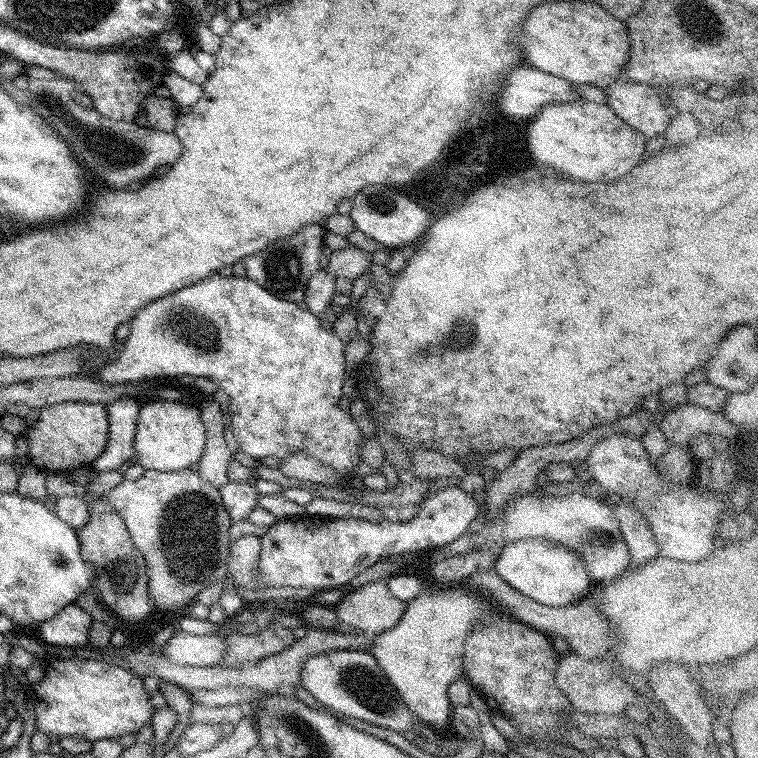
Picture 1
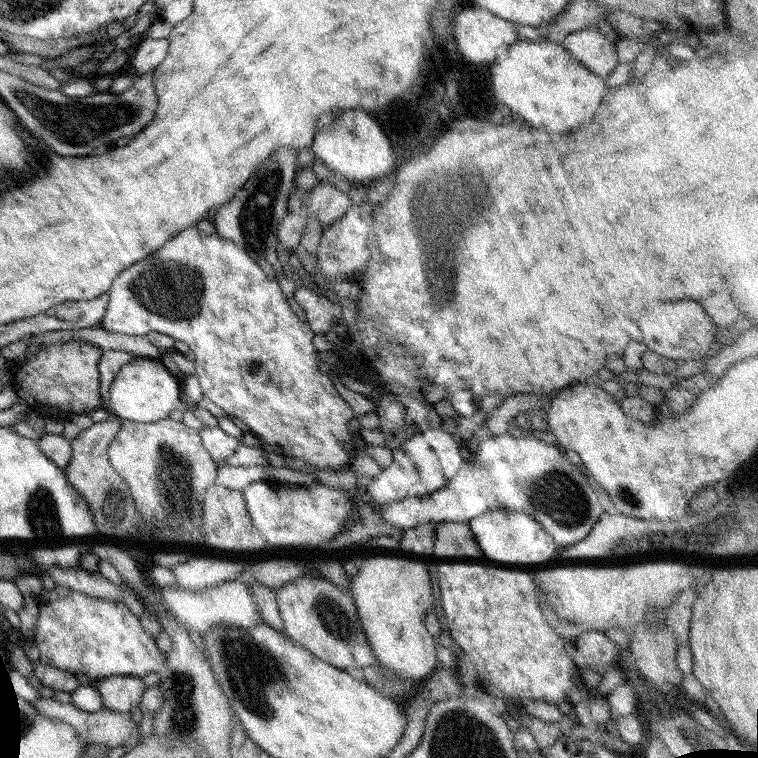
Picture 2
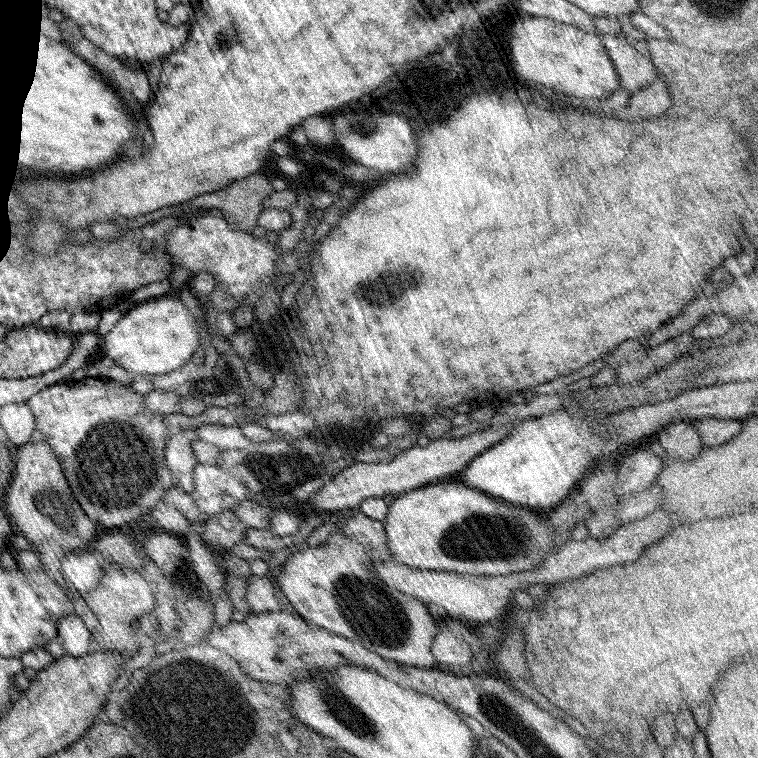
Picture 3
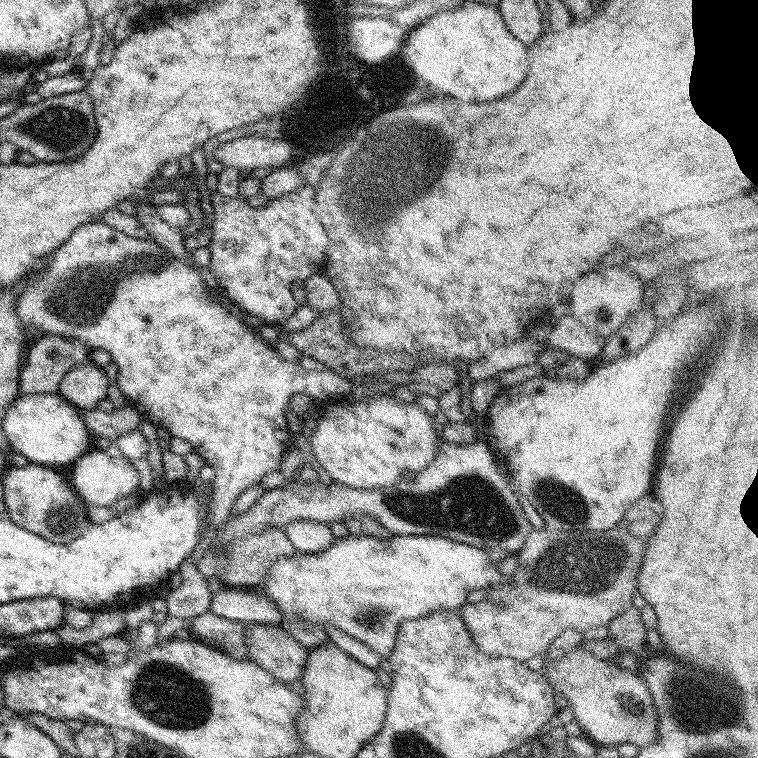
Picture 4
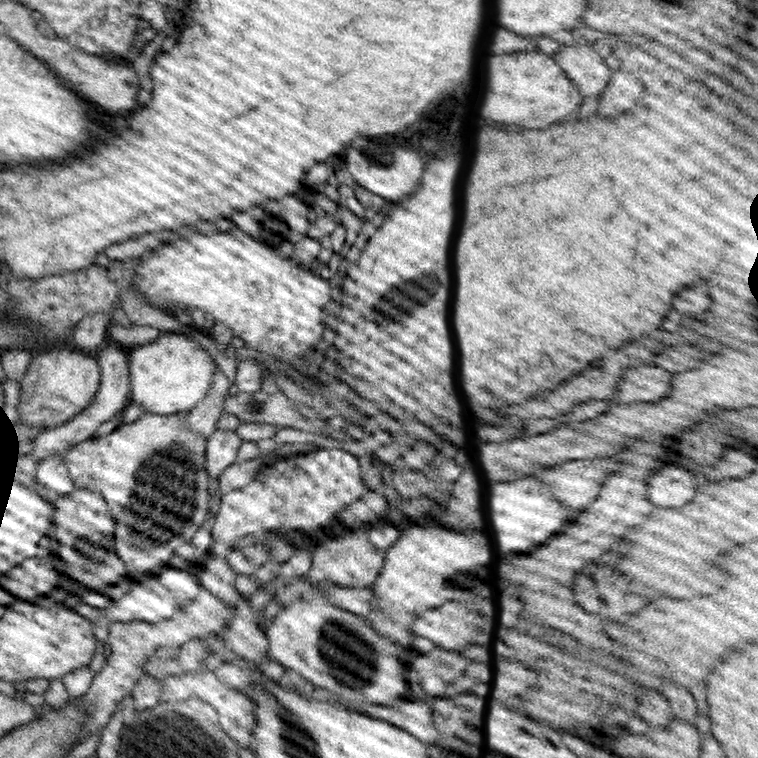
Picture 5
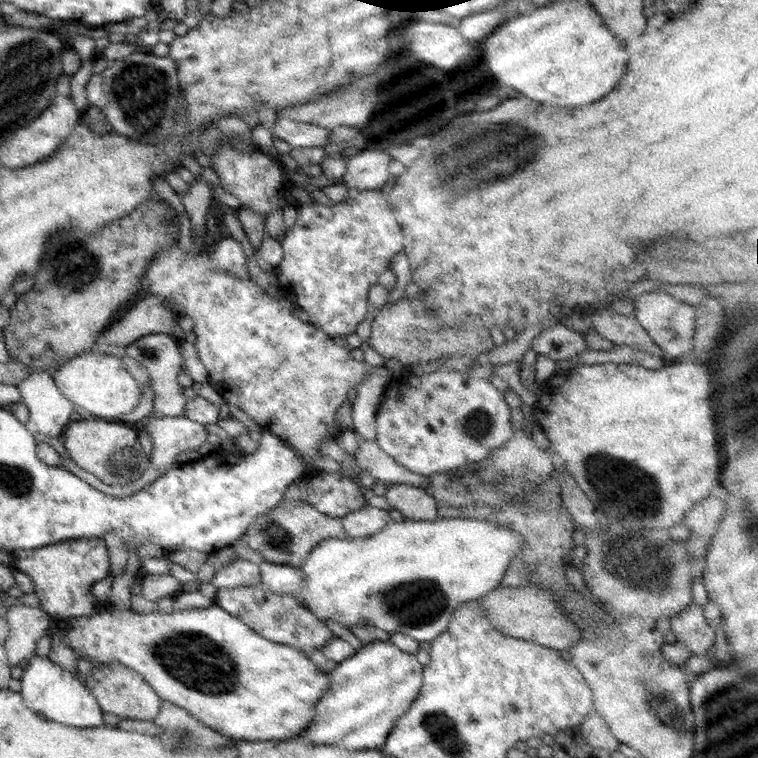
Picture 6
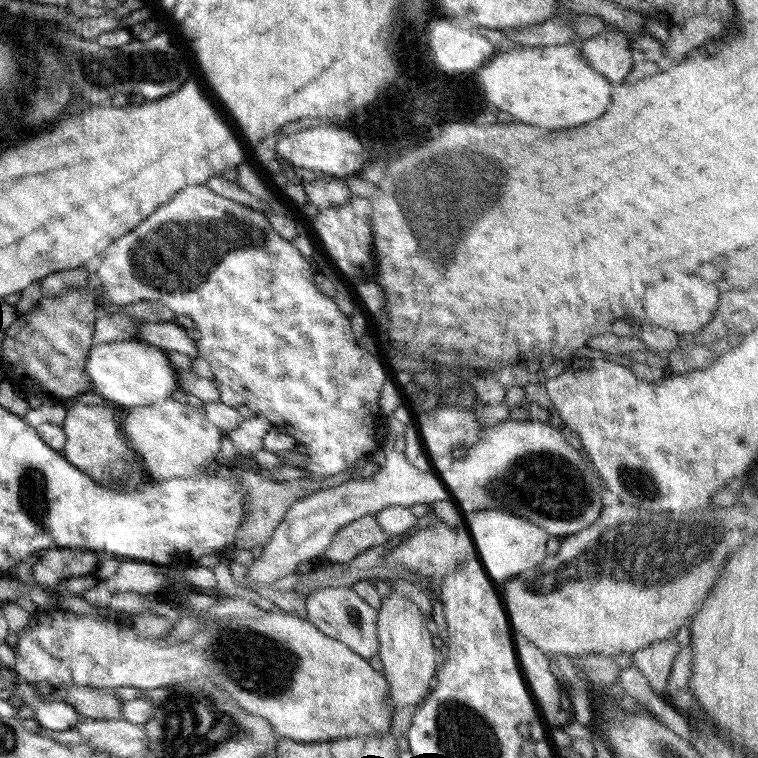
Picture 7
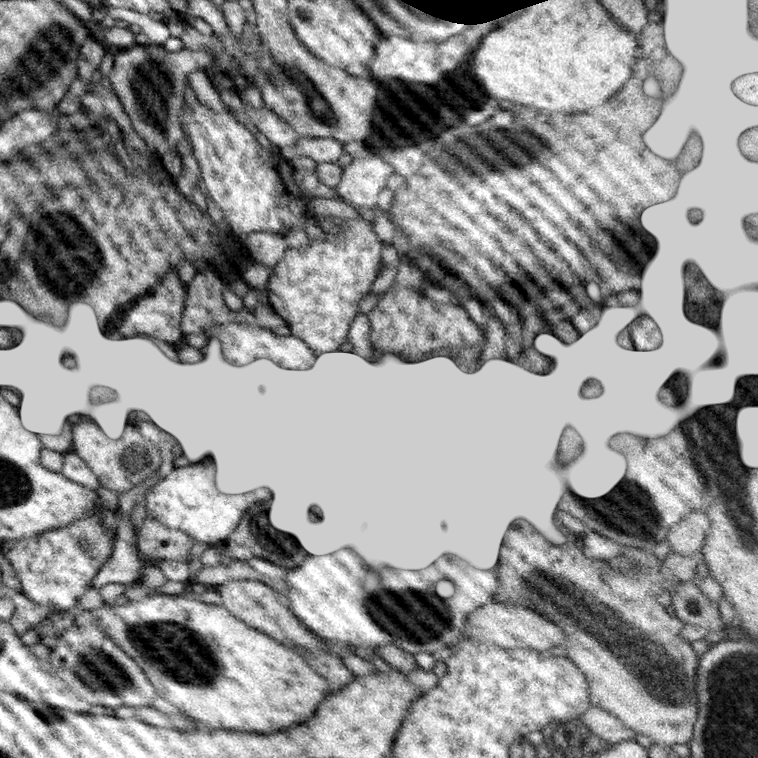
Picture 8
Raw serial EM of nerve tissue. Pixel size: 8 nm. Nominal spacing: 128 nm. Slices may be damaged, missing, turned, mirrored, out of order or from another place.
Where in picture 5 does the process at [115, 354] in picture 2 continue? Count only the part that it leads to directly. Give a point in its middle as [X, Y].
[110, 398]

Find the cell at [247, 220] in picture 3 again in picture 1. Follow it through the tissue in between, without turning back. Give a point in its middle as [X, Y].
[283, 267]

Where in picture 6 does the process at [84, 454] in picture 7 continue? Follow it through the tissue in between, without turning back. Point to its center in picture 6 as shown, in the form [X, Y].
[111, 451]

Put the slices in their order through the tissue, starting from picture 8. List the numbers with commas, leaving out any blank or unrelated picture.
8, 6, 4, 7, 2, 1, 5, 3

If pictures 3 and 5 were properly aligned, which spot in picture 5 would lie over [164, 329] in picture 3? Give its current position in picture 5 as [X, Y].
[189, 359]

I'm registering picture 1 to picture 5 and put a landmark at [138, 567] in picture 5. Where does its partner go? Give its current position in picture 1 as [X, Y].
[165, 617]

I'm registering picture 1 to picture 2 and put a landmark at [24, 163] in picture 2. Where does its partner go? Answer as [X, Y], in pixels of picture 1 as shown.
[49, 187]

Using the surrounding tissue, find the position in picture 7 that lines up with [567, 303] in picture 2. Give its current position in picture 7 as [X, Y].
[573, 278]

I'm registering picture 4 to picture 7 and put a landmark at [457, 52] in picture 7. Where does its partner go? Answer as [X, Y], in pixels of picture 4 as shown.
[386, 37]

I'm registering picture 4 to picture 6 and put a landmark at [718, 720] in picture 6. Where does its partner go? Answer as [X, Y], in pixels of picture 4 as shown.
[664, 687]

